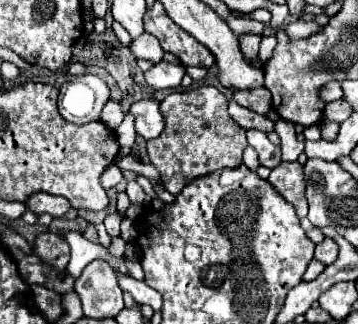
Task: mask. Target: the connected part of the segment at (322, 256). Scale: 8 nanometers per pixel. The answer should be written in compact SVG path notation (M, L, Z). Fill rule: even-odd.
M326 237L322 243L316 245L316 259L318 259L320 263L330 265L330 263L334 263L336 255L338 255L338 247L334 247L334 241L332 241L332 239Z

